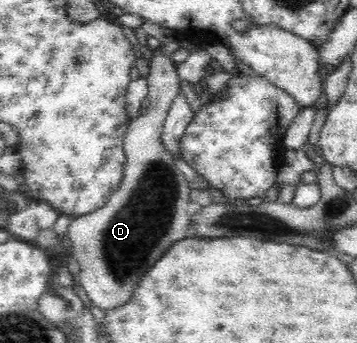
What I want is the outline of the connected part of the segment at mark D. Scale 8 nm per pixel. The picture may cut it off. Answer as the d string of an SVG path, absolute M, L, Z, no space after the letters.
M159 46L150 59L148 83L149 107L128 126L124 136L125 170L117 190L104 207L78 216L66 232L72 259L80 266L79 282L91 302L101 310L125 304L140 278L175 242L189 236L190 216L195 193L177 169L173 155L162 143L162 130L170 105L181 92L176 63Z

